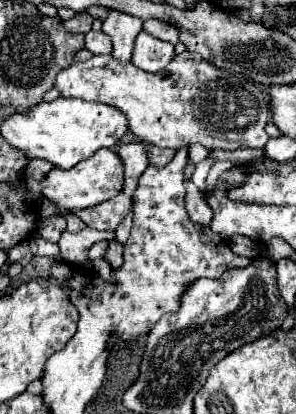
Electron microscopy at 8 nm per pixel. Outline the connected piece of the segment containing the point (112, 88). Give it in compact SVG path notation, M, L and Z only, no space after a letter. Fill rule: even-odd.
M183 51L175 55L167 69L159 73L147 73L133 63L121 65L117 59L109 57L91 57L85 63L71 63L65 71L57 75L55 87L63 97L77 97L83 101L97 101L117 107L129 119L129 131L135 133L141 141L157 147L181 149L193 143L201 143L207 149L263 149L269 141L265 125L271 115L271 105L267 93L261 91L261 85L255 81L243 81L225 69L217 69L211 61L203 59L199 53Z

